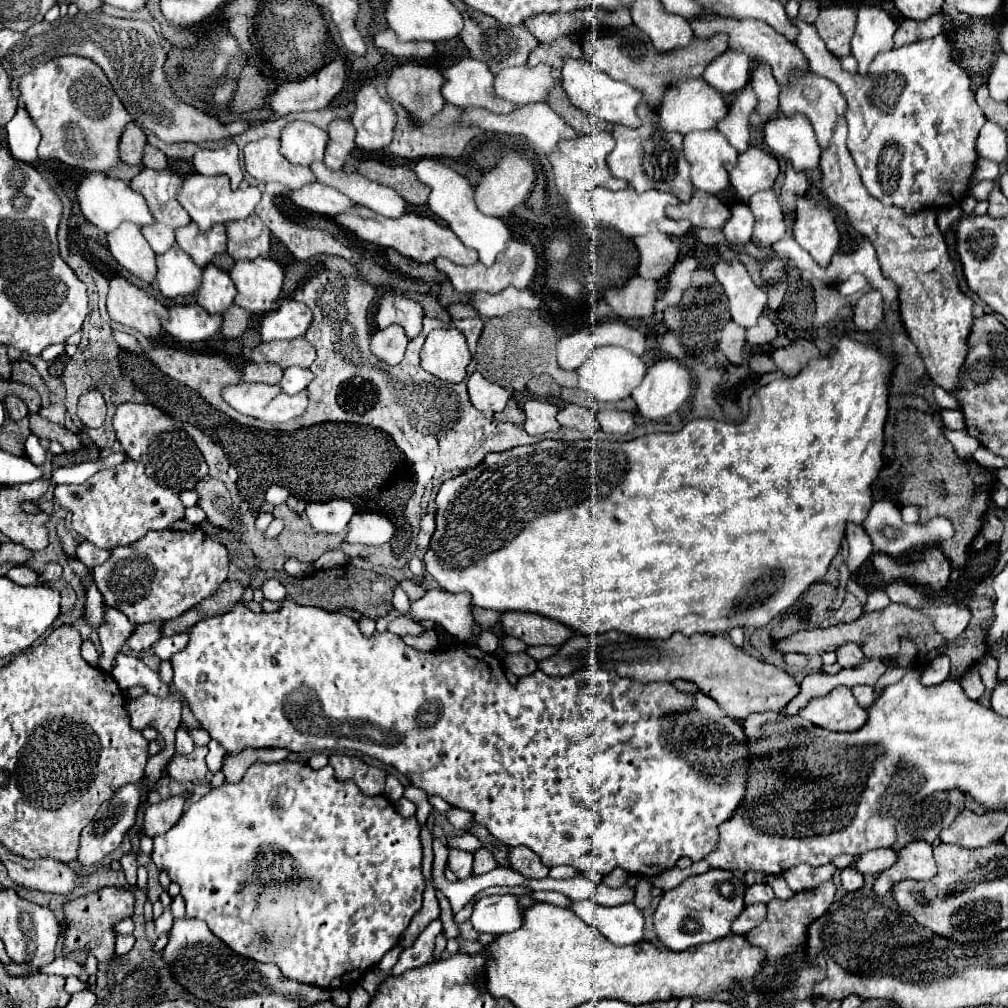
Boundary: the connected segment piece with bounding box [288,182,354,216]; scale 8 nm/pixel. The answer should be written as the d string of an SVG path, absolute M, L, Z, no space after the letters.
M320 182L312 184L310 188L302 188L302 192L290 192L288 196L294 204L324 216L338 216L340 212L346 214L348 208L354 208L352 200L346 200L342 192Z

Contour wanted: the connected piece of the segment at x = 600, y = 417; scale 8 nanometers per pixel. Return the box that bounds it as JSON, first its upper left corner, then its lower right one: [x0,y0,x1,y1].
[596,410,634,434]

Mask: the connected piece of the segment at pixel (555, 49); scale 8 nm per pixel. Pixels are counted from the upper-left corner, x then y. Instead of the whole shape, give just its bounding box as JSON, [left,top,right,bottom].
[528,38,584,70]

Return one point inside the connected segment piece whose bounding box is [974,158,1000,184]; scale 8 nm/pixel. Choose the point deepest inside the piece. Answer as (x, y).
(988, 169)

